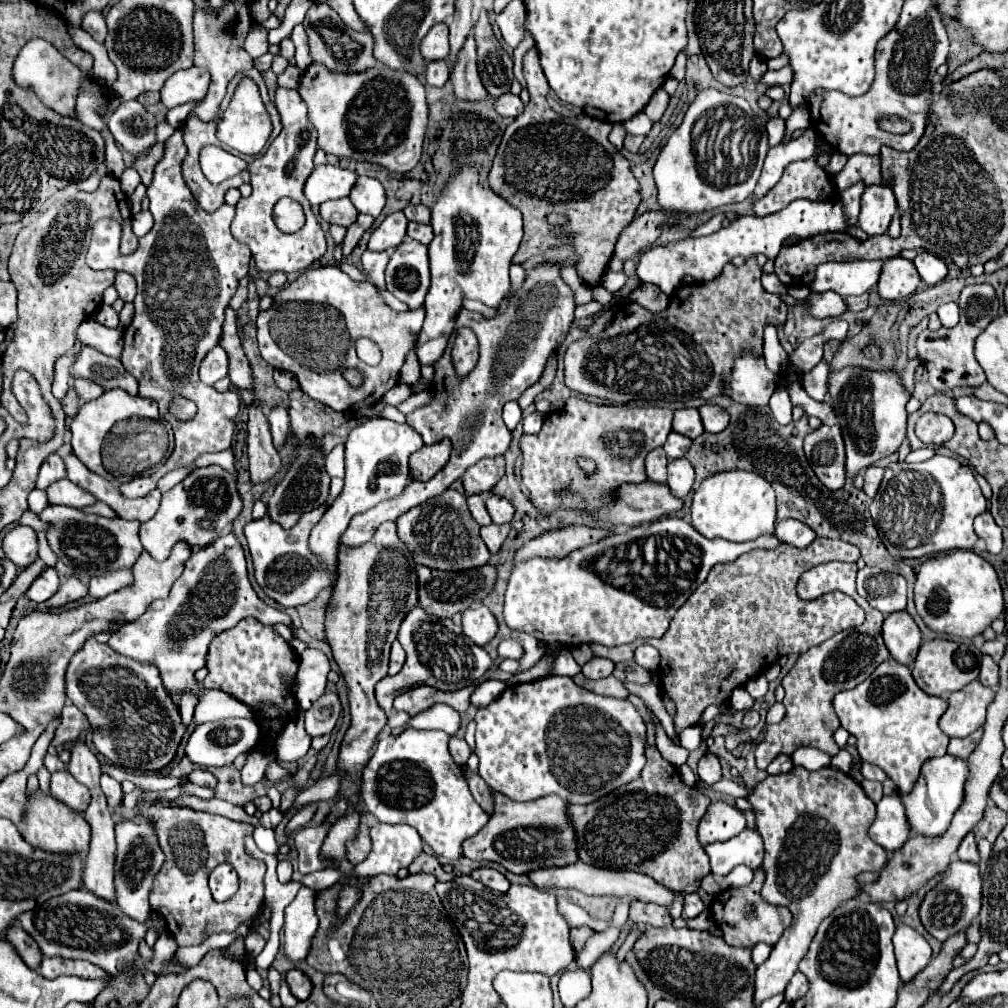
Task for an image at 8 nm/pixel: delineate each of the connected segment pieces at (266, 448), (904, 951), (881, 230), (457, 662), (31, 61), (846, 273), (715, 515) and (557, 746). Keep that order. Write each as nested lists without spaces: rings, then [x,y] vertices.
[[[249,408],[249,436],[247,436],[247,454],[249,454],[249,472],[253,484],[265,484],[275,474],[283,470],[283,458],[273,448],[269,422],[263,416],[261,408]]]
[[[903,922],[897,924],[895,936],[893,936],[893,946],[895,946],[899,976],[903,982],[911,980],[931,960],[929,942],[917,930],[913,930],[911,926],[907,926]]]
[[[867,186],[861,196],[861,214],[857,224],[869,236],[885,234],[895,212],[897,202],[889,186]]]
[[[419,604],[411,608],[411,612],[403,618],[397,640],[407,652],[407,660],[397,676],[383,678],[375,688],[377,702],[385,712],[391,710],[391,704],[397,692],[413,688],[417,684],[429,684],[429,686],[453,692],[481,680],[493,664],[491,656],[483,648],[479,648],[475,642],[471,642],[461,632],[461,628],[457,628],[451,620],[439,620],[425,614],[423,608],[419,608]]]
[[[41,38],[27,42],[15,60],[13,76],[19,86],[33,88],[35,94],[39,96],[39,100],[43,100],[55,112],[59,112],[63,116],[75,116],[75,96],[79,92],[83,72],[75,64],[71,64],[65,56],[61,56],[59,50],[55,46],[51,46],[49,42],[45,42]]]
[[[869,260],[825,262],[817,266],[815,278],[809,284],[809,288],[811,292],[833,290],[835,294],[843,298],[859,296],[877,284],[881,266],[883,266],[881,260],[877,262],[869,262]]]
[[[723,472],[707,478],[691,502],[691,526],[705,538],[747,542],[775,532],[775,492],[767,480],[751,472]]]
[[[545,676],[541,680],[535,682],[527,682],[527,684],[511,684],[505,688],[505,692],[493,700],[489,706],[479,708],[475,714],[475,754],[479,756],[479,776],[493,788],[503,792],[505,796],[509,796],[511,800],[517,802],[529,802],[529,800],[537,800],[543,798],[547,794],[557,794],[559,798],[563,798],[569,804],[591,804],[595,800],[599,800],[601,796],[607,796],[611,792],[615,792],[617,788],[621,788],[623,784],[629,784],[633,780],[637,780],[641,776],[641,770],[647,762],[645,758],[645,742],[647,742],[647,724],[641,716],[641,712],[629,702],[629,700],[617,700],[617,698],[609,698],[609,696],[599,696],[591,690],[585,690],[581,686],[577,686],[573,682],[573,678],[561,678],[561,676]]]

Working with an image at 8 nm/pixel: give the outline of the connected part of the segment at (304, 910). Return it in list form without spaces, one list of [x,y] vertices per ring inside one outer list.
[[[301,886],[297,898],[285,908],[285,954],[291,960],[303,960],[307,956],[317,926],[315,892]]]

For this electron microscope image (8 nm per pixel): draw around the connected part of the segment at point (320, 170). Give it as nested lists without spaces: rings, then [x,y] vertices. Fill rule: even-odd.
[[[319,164],[313,168],[311,176],[305,182],[305,198],[311,206],[319,206],[327,200],[337,200],[349,196],[351,186],[355,184],[355,174],[349,170],[341,170],[331,164]]]

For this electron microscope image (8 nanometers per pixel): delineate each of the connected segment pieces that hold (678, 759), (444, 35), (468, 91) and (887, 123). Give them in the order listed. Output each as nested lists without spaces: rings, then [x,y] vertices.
[[[657,726],[657,750],[663,754],[663,758],[665,760],[669,760],[673,766],[683,766],[685,764],[685,760],[687,760],[687,756],[689,756],[689,752],[683,748],[683,746],[679,746],[679,744],[675,744],[667,734],[665,734],[665,730],[661,728],[661,726]]]
[[[435,24],[429,34],[421,42],[421,56],[431,62],[431,60],[443,60],[447,58],[449,52],[449,28],[447,24]]]
[[[469,36],[467,44],[463,44],[459,52],[459,60],[455,62],[451,82],[455,88],[455,96],[465,102],[483,102],[489,96],[477,72],[477,48],[473,36]]]
[[[891,118],[891,120],[881,120],[881,128],[883,128],[883,130],[887,130],[887,132],[903,134],[903,132],[907,132],[907,130],[909,130],[909,124],[907,124],[907,122],[903,122],[903,120],[895,120],[895,118]]]

